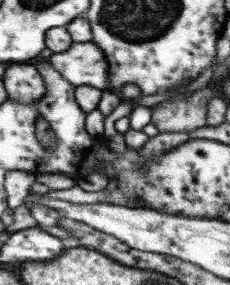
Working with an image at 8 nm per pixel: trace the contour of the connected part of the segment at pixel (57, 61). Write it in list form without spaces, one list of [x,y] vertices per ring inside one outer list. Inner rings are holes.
[[[72,43],[63,52],[53,53],[47,60],[74,87],[89,85],[103,91],[108,87],[108,64],[95,43]]]

